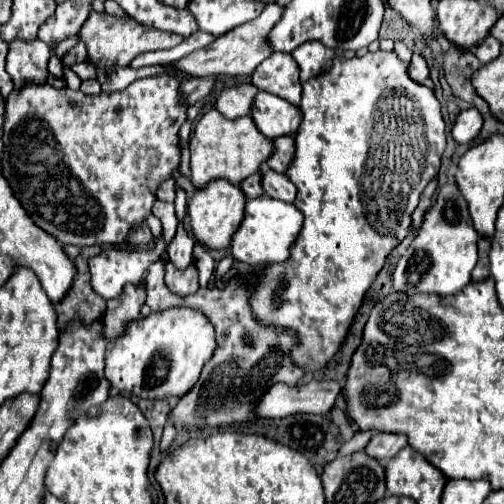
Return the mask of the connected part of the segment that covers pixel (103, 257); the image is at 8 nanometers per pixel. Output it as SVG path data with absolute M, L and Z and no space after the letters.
M162 236L157 238L151 251L103 247L99 255L89 259L91 289L103 299L113 299L123 291L127 283L141 283L145 273L157 257L163 253L167 244Z

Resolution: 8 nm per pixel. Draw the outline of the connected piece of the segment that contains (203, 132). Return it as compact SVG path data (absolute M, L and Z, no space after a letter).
M209 109L197 121L189 149L191 149L191 183L197 189L203 189L211 179L219 177L239 185L243 179L259 171L259 165L267 161L269 155L275 151L275 145L255 127L251 117L225 119L217 109Z

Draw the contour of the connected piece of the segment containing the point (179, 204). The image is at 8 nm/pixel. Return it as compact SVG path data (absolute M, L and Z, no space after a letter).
M177 188L176 198L174 201L175 213L178 221L183 221L187 213L187 195L182 188Z

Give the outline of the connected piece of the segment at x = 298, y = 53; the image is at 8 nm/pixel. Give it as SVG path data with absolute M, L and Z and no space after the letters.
M307 41L301 47L297 47L291 57L297 61L299 69L301 69L301 81L307 81L315 75L319 75L321 71L325 71L333 59L333 49L323 47L323 43L319 41Z

